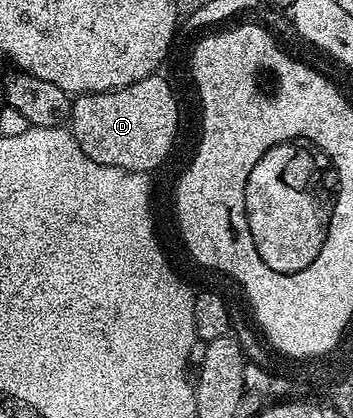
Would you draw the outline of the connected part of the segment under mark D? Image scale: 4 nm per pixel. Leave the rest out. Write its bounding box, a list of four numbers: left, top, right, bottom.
[71,75,177,173]

